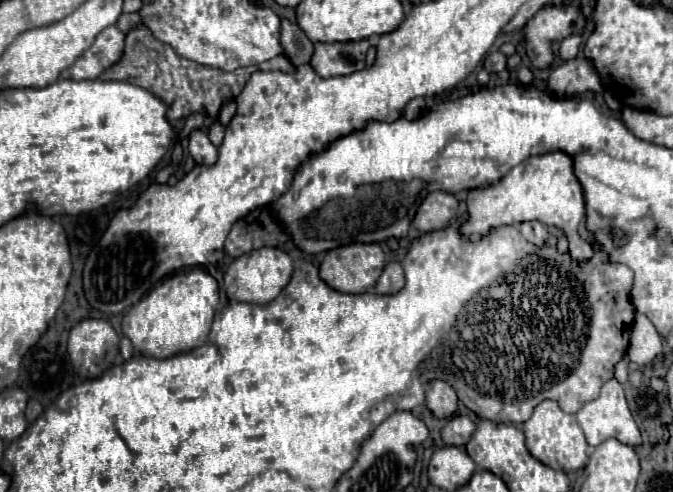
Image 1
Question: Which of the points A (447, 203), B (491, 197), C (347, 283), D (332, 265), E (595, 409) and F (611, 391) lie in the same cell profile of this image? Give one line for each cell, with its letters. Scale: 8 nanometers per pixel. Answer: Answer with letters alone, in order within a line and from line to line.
A
B
C D
E F

